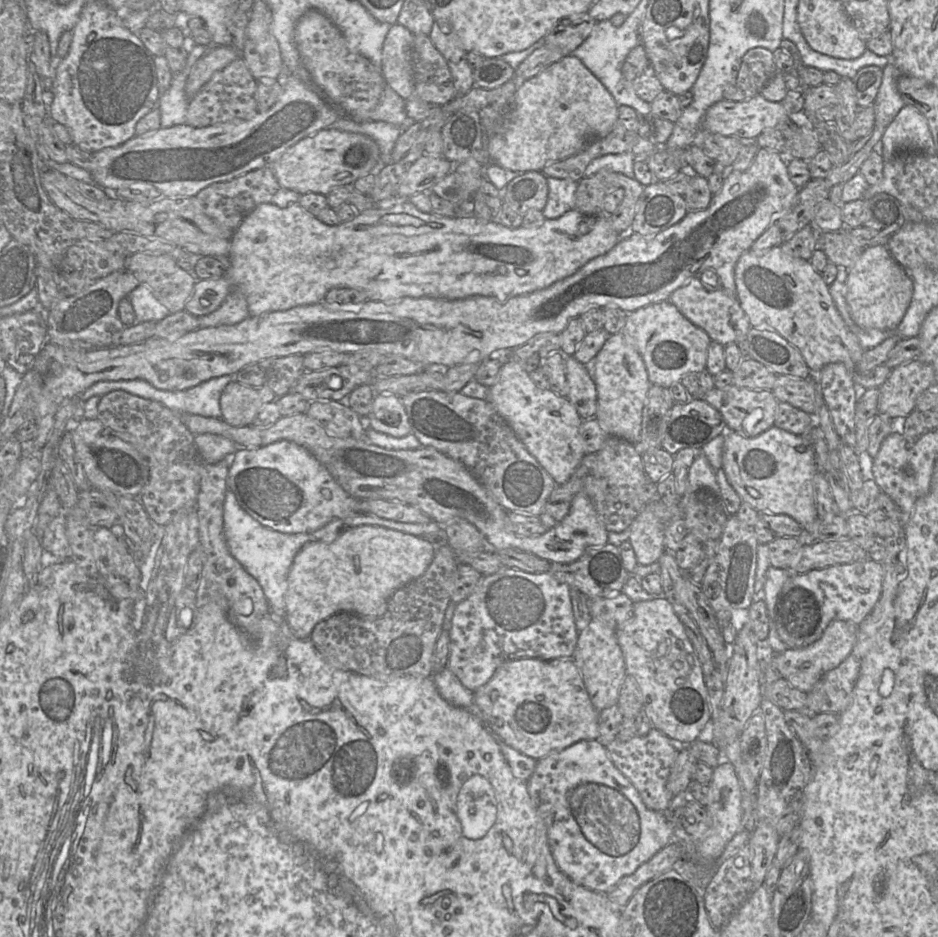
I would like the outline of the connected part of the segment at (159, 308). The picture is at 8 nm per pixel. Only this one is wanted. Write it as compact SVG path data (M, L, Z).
M140 284L131 291L127 299L134 309L136 323L159 322L170 315L169 310L155 298L145 284Z

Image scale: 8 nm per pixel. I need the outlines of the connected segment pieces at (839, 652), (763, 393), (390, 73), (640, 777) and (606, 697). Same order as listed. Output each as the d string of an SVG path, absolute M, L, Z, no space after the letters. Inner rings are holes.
M834 620L814 643L802 648L789 648L777 654L773 666L791 686L808 693L826 672L837 667L853 651L857 641L857 628L852 622Z
M734 385L722 389L714 387L698 396L716 408L722 415L727 430L734 431L745 437L756 437L774 425L779 401L770 390L751 390Z
M394 23L384 40L381 73L386 83L404 100L412 98L412 43L414 34L405 26Z
M654 727L644 736L636 735L627 741L615 738L604 745L613 764L634 785L646 807L664 813L674 797L667 790L667 781L677 757L679 745Z
M592 619L589 625L578 634L573 660L580 670L591 702L598 711L618 704L619 690L627 672L616 632L601 621Z

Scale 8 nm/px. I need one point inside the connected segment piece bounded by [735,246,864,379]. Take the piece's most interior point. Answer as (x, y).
(776, 291)

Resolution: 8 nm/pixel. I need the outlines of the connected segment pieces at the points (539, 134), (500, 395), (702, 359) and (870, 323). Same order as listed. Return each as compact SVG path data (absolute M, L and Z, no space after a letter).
M573 54L565 55L559 61L549 65L536 76L519 83L516 93L510 103L510 107L504 114L498 117L498 132L487 139L487 154L490 163L494 163L504 169L511 171L541 171L550 163L561 161L582 151L593 141L607 136L618 121L618 104L613 96L600 82L600 80Z
M506 360L502 364L496 383L489 387L488 400L555 483L566 483L585 456L584 440L580 435L582 418L567 397L561 397L550 389L539 389L517 361Z
M668 300L628 313L622 333L641 355L651 384L670 388L687 374L698 374L706 368L708 346L712 340Z
M887 245L869 246L849 268L846 301L853 321L866 329L891 330L902 321L912 299L913 281L896 262Z

